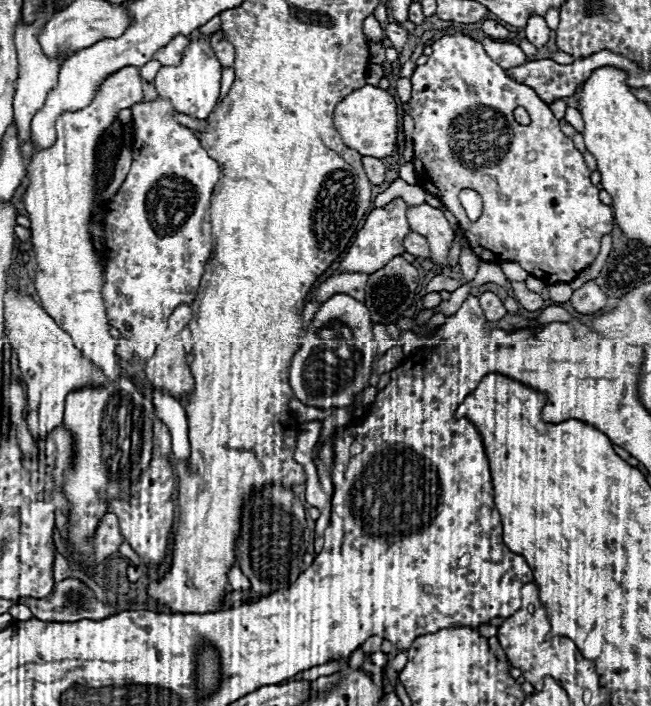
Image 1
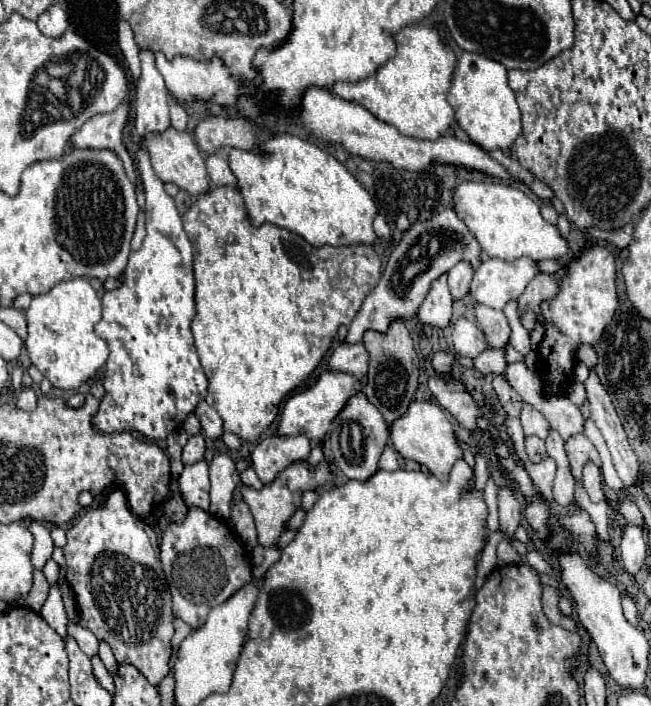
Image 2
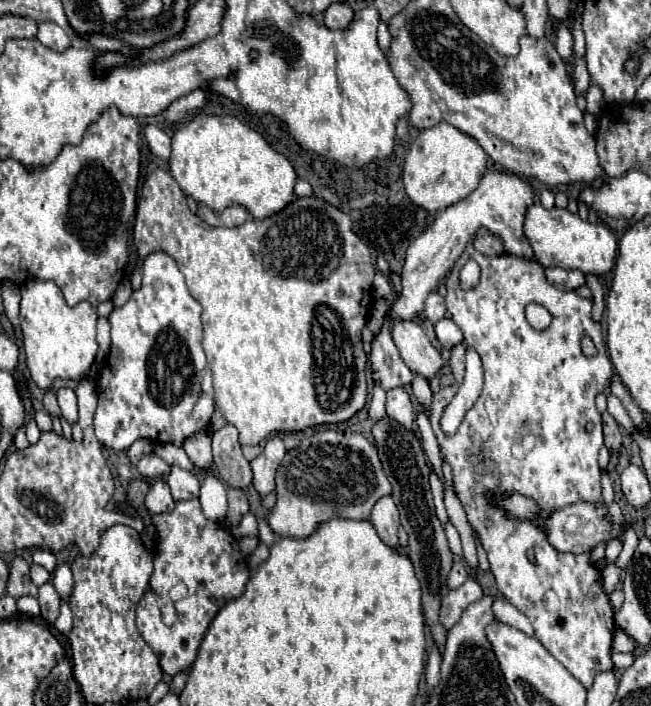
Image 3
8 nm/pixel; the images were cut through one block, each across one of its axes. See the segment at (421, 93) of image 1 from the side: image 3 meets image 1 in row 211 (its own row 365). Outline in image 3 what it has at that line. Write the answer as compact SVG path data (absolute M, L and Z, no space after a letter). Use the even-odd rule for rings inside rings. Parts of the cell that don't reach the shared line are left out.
M472 244L464 248L464 254L456 260L452 270L446 276L446 308L452 314L452 322L464 332L464 342L450 348L450 370L454 374L454 382L450 386L440 388L430 406L430 424L438 438L440 458L452 468L452 484L456 486L456 496L460 498L468 522L484 546L490 562L490 570L496 578L498 590L504 598L514 604L534 626L534 636L540 644L564 664L564 668L588 690L594 682L594 676L600 672L612 672L612 638L614 638L614 612L608 600L608 594L602 588L602 574L590 560L592 550L584 554L568 554L558 552L550 542L548 534L544 534L544 526L536 526L536 522L508 518L500 506L488 506L488 498L484 498L484 490L516 490L516 494L524 494L532 498L540 506L540 514L552 514L552 510L560 510L560 506L570 506L572 502L602 502L600 492L600 466L596 462L598 450L602 448L602 420L600 412L594 406L596 394L600 394L612 378L612 362L606 356L606 346L602 338L602 326L592 320L592 300L578 296L572 290L560 290L552 286L544 276L544 266L536 260L526 260L512 254L484 256ZM468 260L476 260L480 266L480 282L464 290L460 286L460 270ZM536 302L544 306L552 314L552 324L538 332L528 326L524 318L526 304ZM590 336L596 344L596 356L586 358L580 352L580 338ZM466 346L472 346L484 366L484 390L478 402L464 416L458 432L452 438L446 438L438 426L438 418L452 396L458 392L462 384L462 356ZM592 422L594 428L588 432L586 424ZM526 552L534 552L534 560L528 560Z

